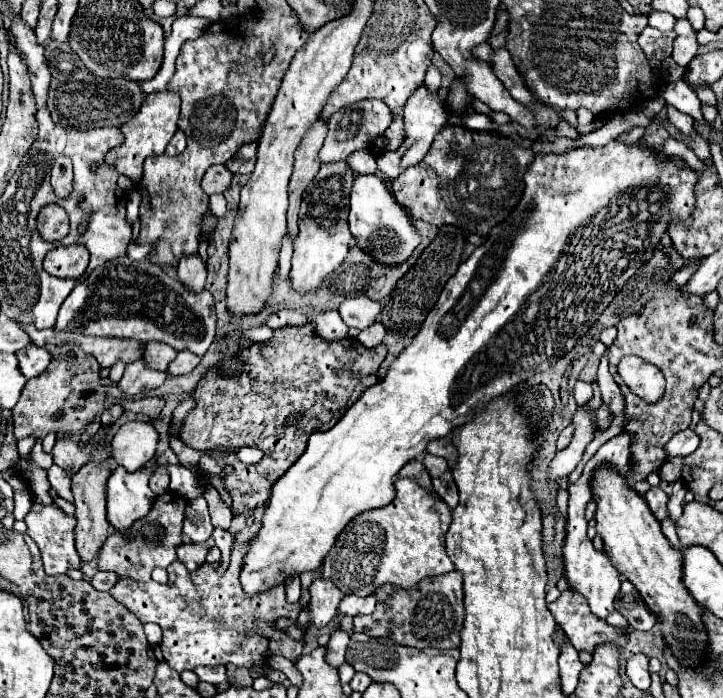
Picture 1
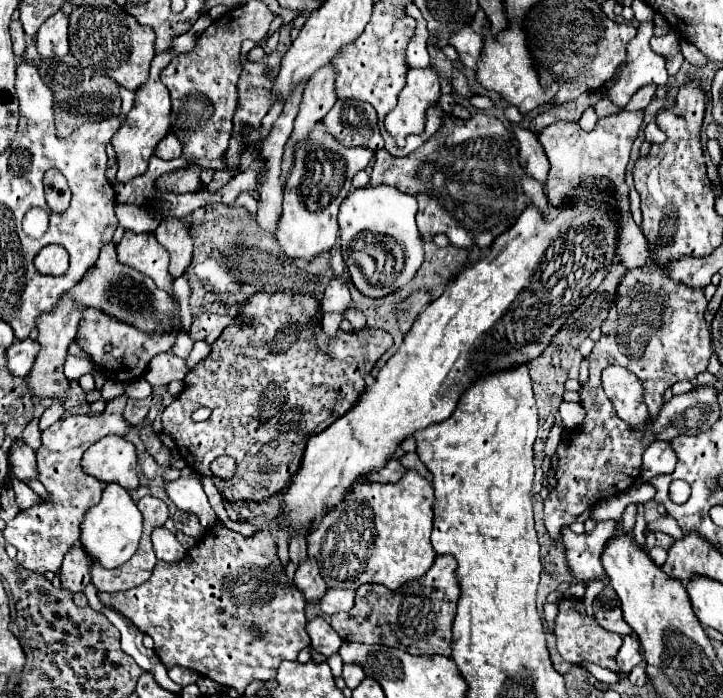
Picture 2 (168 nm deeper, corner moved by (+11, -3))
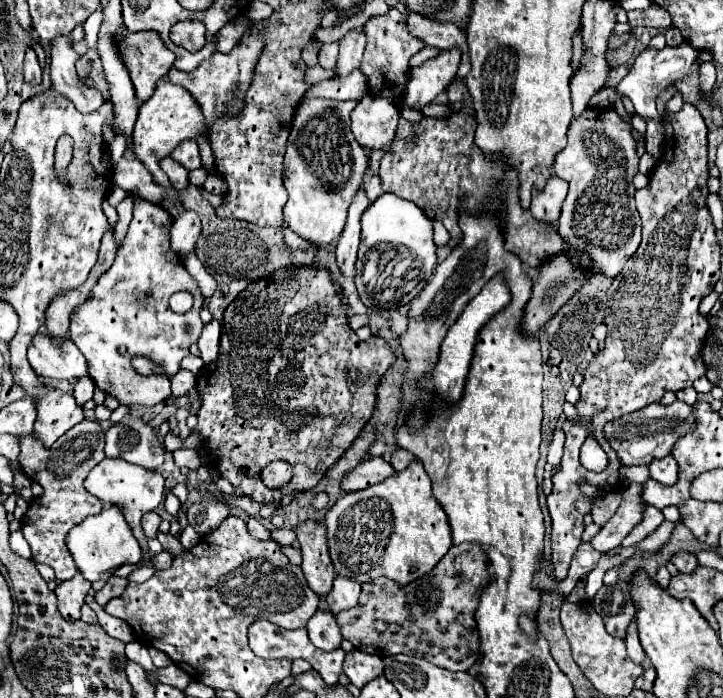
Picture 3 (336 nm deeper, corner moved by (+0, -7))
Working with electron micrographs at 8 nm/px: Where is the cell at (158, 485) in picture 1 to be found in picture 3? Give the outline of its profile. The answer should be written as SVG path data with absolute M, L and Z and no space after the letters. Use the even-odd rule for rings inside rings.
M142 421L116 423L106 431L106 457L122 457L146 469L158 469L164 463L164 445L154 429Z

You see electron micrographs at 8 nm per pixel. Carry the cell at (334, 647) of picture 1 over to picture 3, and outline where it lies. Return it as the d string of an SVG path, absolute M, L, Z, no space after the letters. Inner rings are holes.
M316 611L316 615L312 615L312 619L308 621L308 635L310 641L322 649L322 651L336 651L340 649L342 643L342 635L340 629L336 627L336 619L332 613L328 611Z

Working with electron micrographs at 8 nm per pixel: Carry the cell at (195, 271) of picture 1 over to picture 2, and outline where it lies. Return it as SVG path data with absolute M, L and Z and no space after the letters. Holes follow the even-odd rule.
M163 219L161 225L155 229L155 235L157 241L171 255L169 273L173 277L181 277L191 263L191 251L193 251L191 231L185 227L183 219Z

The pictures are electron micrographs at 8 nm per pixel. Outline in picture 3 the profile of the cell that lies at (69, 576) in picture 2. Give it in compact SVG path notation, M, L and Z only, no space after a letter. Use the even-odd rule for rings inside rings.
M76 573L72 579L68 581L62 581L58 587L56 587L56 595L58 595L58 607L60 607L60 613L66 617L66 619L78 619L80 617L80 607L90 591L92 583L88 583L82 573Z

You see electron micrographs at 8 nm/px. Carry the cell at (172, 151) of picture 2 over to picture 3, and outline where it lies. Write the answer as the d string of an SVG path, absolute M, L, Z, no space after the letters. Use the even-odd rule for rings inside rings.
M188 139L188 141L182 141L172 153L170 157L174 161L178 161L180 165L184 165L186 169L198 169L202 167L200 163L200 151L198 151L198 145L194 139Z

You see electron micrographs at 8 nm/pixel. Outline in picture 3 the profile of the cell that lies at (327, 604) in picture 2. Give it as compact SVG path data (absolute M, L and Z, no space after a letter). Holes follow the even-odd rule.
M334 579L334 587L332 591L326 595L328 607L334 615L338 615L340 611L352 609L358 605L358 597L360 597L360 585L352 583L350 579Z

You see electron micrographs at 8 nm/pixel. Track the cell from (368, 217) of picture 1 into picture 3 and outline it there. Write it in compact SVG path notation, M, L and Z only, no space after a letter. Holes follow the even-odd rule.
M384 193L380 195L364 213L362 213L362 239L360 239L360 249L358 249L358 261L356 261L356 285L358 285L358 293L364 301L364 305L368 305L368 309L380 309L384 313L392 311L392 299L390 299L390 287L382 289L378 293L368 293L366 283L362 281L362 269L366 263L366 251L368 249L376 249L380 243L392 243L394 247L404 247L410 251L410 265L412 269L406 275L400 275L400 283L396 283L396 287L392 287L392 295L396 295L396 309L404 303L410 301L410 297L414 299L424 285L428 283L428 279L432 277L434 269L436 269L436 245L432 241L432 219L428 219L428 215L424 215L424 211L412 203L412 201L404 201L392 193Z

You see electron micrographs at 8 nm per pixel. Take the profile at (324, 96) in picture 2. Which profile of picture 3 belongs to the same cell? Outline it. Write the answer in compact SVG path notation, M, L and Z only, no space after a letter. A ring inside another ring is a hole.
M352 29L340 39L340 55L336 61L336 77L346 77L360 67L364 53L364 31Z

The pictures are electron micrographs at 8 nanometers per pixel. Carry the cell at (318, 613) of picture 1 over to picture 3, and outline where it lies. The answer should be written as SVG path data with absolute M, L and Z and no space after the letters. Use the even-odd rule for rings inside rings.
M306 521L296 527L296 537L302 545L302 571L308 581L308 587L318 595L328 595L334 581L332 563L328 557L326 545L326 527L324 521Z

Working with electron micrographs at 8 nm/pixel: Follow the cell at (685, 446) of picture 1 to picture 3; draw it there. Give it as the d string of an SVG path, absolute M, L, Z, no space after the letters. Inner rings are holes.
M666 455L666 457L660 457L660 459L652 459L650 477L656 479L658 483L664 483L664 485L676 483L678 481L676 459L672 459L672 455Z

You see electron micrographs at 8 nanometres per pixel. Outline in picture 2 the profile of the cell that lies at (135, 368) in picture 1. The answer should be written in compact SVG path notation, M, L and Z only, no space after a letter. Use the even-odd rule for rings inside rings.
M127 397L109 401L107 409L101 415L63 417L43 431L43 445L35 453L35 459L39 481L45 486L50 497L21 511L3 529L5 541L17 547L17 561L25 569L35 573L59 573L65 553L79 543L79 525L83 521L83 515L101 499L103 493L103 485L97 479L85 475L79 463L83 453L105 435L119 435L119 431L127 433L129 425L123 419L125 401Z

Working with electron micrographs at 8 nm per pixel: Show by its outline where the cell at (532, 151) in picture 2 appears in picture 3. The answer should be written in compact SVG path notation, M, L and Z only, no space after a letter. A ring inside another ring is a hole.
M552 175L546 181L544 189L532 191L532 205L530 205L532 215L536 215L536 219L540 219L540 221L558 223L560 207L562 207L562 201L566 199L566 193L568 193L568 183L556 175Z

